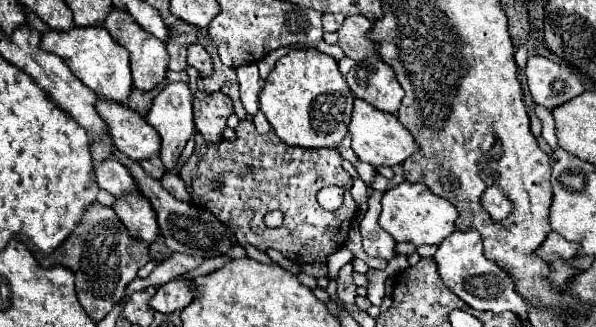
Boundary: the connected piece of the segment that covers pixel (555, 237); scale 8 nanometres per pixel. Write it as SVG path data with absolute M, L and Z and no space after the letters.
M552 231L552 233L546 237L546 241L536 249L536 255L538 255L542 261L552 263L552 261L556 261L556 259L570 259L570 257L576 255L576 251L578 251L578 245L576 245L576 243L570 243L570 241L566 241L562 235L558 235L558 233Z

